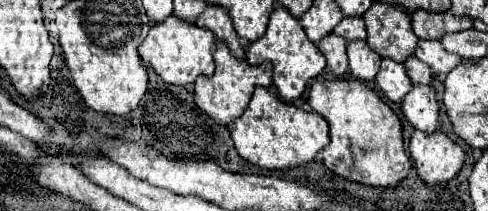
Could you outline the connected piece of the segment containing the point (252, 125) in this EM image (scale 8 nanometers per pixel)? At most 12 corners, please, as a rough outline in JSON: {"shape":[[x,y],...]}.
{"shape":[[257,87],[231,139],[267,171],[301,167],[329,145],[317,113]]}

